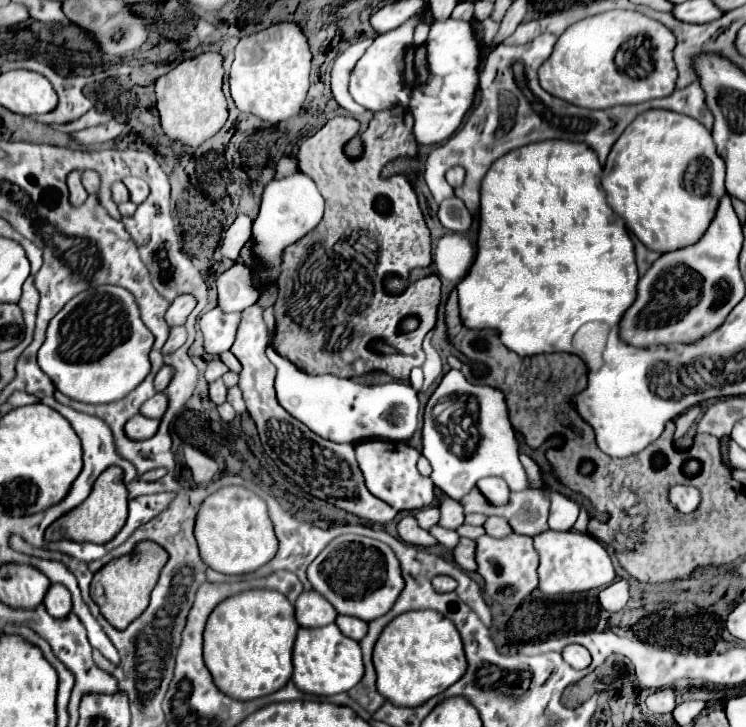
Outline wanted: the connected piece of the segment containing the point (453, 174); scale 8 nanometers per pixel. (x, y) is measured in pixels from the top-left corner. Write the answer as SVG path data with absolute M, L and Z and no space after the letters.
M456 166L456 168L450 168L448 172L446 172L446 180L448 180L448 184L452 186L452 188L458 188L458 186L462 186L462 182L464 182L464 170L460 168L460 166Z

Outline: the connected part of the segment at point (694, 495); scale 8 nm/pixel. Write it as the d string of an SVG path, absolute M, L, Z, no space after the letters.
M670 486L668 502L682 514L690 514L698 508L700 492L694 486Z

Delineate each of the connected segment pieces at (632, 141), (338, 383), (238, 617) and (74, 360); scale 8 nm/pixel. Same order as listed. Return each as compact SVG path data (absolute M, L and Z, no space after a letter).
M646 110L634 118L612 146L602 174L602 188L610 206L624 218L626 226L638 236L638 240L646 248L664 254L694 244L706 232L716 206L726 192L724 172L724 160L716 154L710 132L698 120L670 110Z
M272 346L266 348L266 354L270 362L276 366L276 394L278 402L282 408L292 414L296 420L306 424L314 434L332 440L332 442L342 442L342 444L356 444L362 440L388 440L388 442L406 442L414 436L418 430L418 394L408 382L388 382L388 384L360 384L352 378L340 378L332 374L322 374L322 376L312 376L302 370L298 370L290 360L280 356Z
M244 590L222 600L204 628L204 662L214 684L236 700L280 690L292 676L292 646L298 628L294 606L276 590Z
M102 284L74 296L48 324L46 340L38 350L38 364L50 376L54 386L76 402L110 404L128 396L150 372L148 352L154 344L152 332L140 320L138 304L122 286Z

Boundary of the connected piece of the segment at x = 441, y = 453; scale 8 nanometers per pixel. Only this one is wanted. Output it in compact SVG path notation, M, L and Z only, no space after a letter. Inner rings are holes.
M458 370L446 372L446 376L442 378L442 382L438 384L438 388L434 390L434 394L426 404L424 426L422 426L422 446L424 446L422 454L432 464L432 470L434 470L430 476L432 482L454 500L460 500L464 494L472 490L472 486L480 478L486 478L486 476L504 478L510 490L528 488L524 468L518 460L518 438L516 438L516 430L510 424L504 394L498 390L488 390L488 386L470 384ZM454 394L474 396L478 404L446 404L446 400L442 400L442 396L454 396Z

